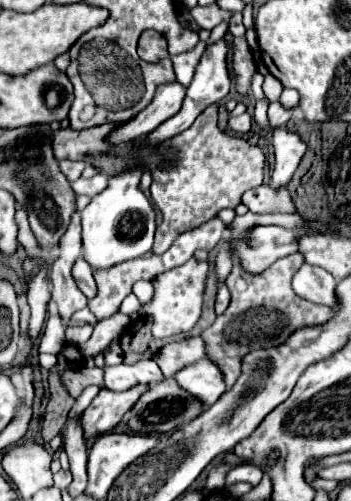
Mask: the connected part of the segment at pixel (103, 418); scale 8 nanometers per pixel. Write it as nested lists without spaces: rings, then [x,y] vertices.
[[[135,386],[127,392],[111,392],[101,390],[95,400],[87,406],[87,410],[79,416],[79,424],[83,428],[85,440],[97,438],[109,430],[113,430],[125,412],[129,412],[131,404],[147,390],[147,386]]]

